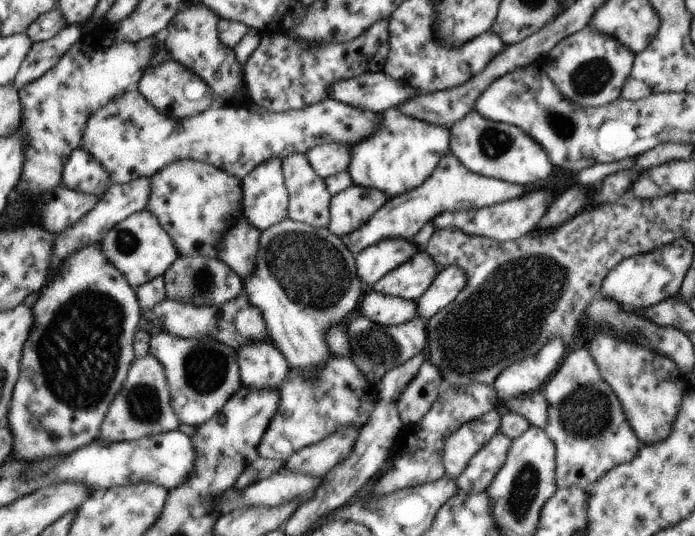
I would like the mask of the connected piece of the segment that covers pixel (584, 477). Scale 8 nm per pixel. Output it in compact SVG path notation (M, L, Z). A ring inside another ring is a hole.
M578 348L563 358L561 366L543 384L542 392L549 402L549 421L544 430L556 447L557 488L592 486L605 472L632 460L642 443L628 424L616 394L600 374L594 357L586 348Z

